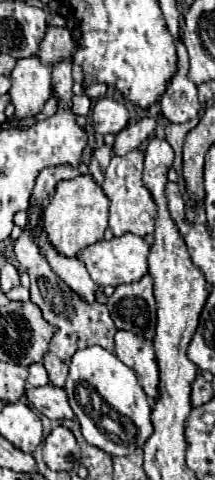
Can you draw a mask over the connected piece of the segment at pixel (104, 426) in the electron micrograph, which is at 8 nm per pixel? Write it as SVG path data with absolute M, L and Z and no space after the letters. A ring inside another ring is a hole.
M99 345L75 353L69 365L65 393L85 441L113 457L131 455L135 449L141 449L153 433L151 403L135 373Z

